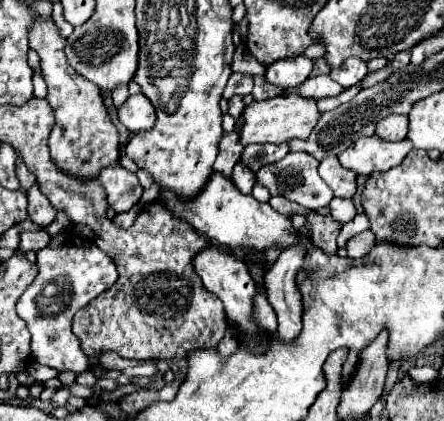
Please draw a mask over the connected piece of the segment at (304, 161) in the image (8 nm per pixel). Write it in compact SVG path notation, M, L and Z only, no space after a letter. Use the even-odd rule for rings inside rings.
M289 152L283 160L263 166L257 172L257 182L263 184L265 188L269 188L271 196L285 196L291 202L301 204L303 208L317 210L321 206L327 206L333 198L331 188L327 188L327 184L317 174L317 166L319 166L319 160L315 160L315 156L311 156L307 152Z

